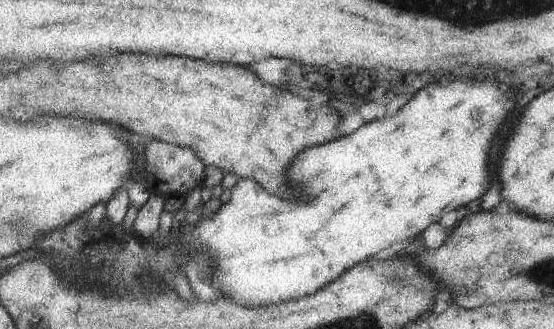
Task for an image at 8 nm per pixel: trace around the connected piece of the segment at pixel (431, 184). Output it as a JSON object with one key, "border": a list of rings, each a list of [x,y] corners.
{"border":[[[454,79],[446,85],[428,83],[394,115],[364,123],[348,133],[346,139],[340,137],[310,147],[298,161],[294,159],[290,179],[300,183],[308,199],[298,203],[278,199],[260,189],[254,181],[238,181],[230,189],[230,201],[224,203],[218,213],[202,219],[186,235],[178,229],[178,245],[174,247],[168,241],[166,249],[176,253],[178,265],[184,265],[192,247],[208,247],[214,253],[220,271],[220,291],[234,295],[234,299],[246,305],[266,305],[272,301],[312,295],[316,289],[334,281],[344,269],[390,247],[390,243],[424,231],[444,213],[480,197],[490,181],[490,139],[498,133],[508,111],[514,109],[514,101],[516,93],[512,89],[500,91],[494,79]]]}

